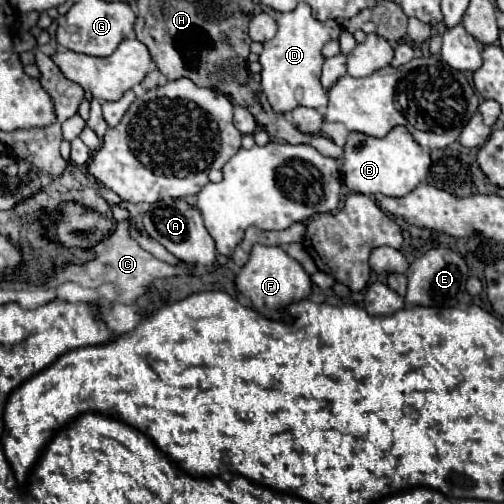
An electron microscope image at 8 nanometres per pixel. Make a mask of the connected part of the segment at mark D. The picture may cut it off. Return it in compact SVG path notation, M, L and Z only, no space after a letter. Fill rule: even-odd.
M300 3L294 11L282 13L278 19L278 33L264 43L260 55L262 65L262 91L274 111L290 113L298 105L324 109L328 105L328 93L320 83L320 69L324 63L322 45L336 39L340 25L336 21L318 21L310 13L308 3Z

